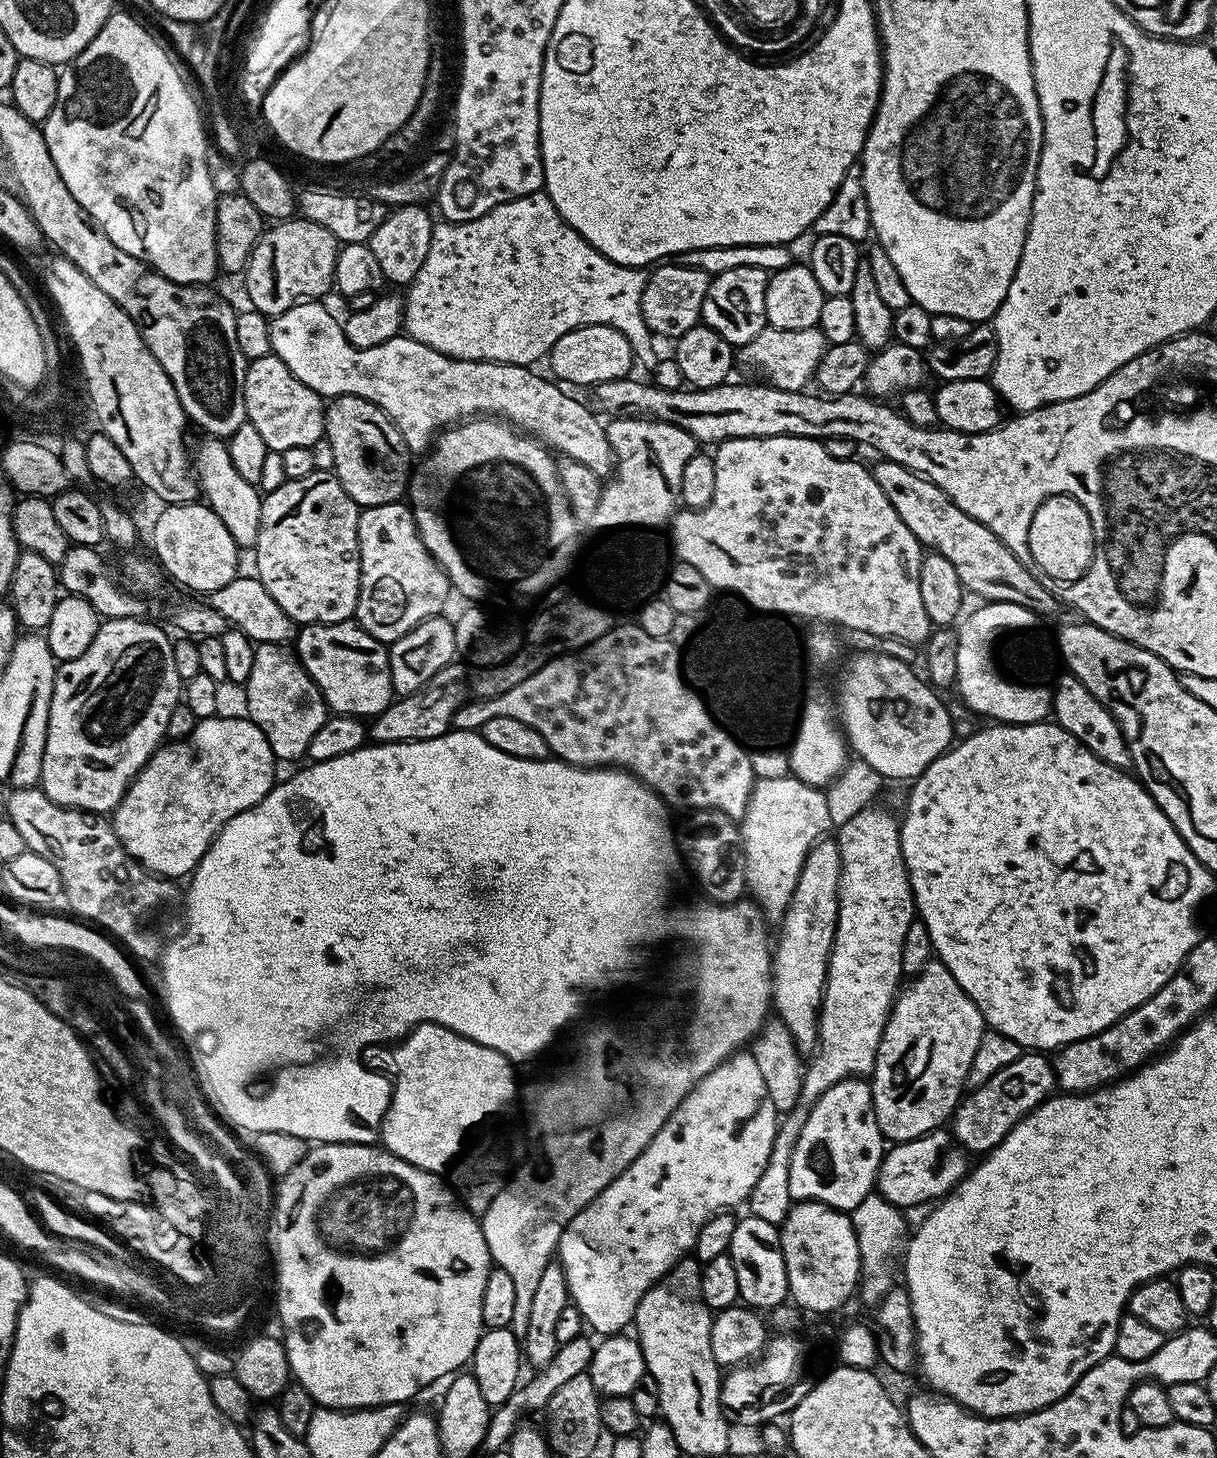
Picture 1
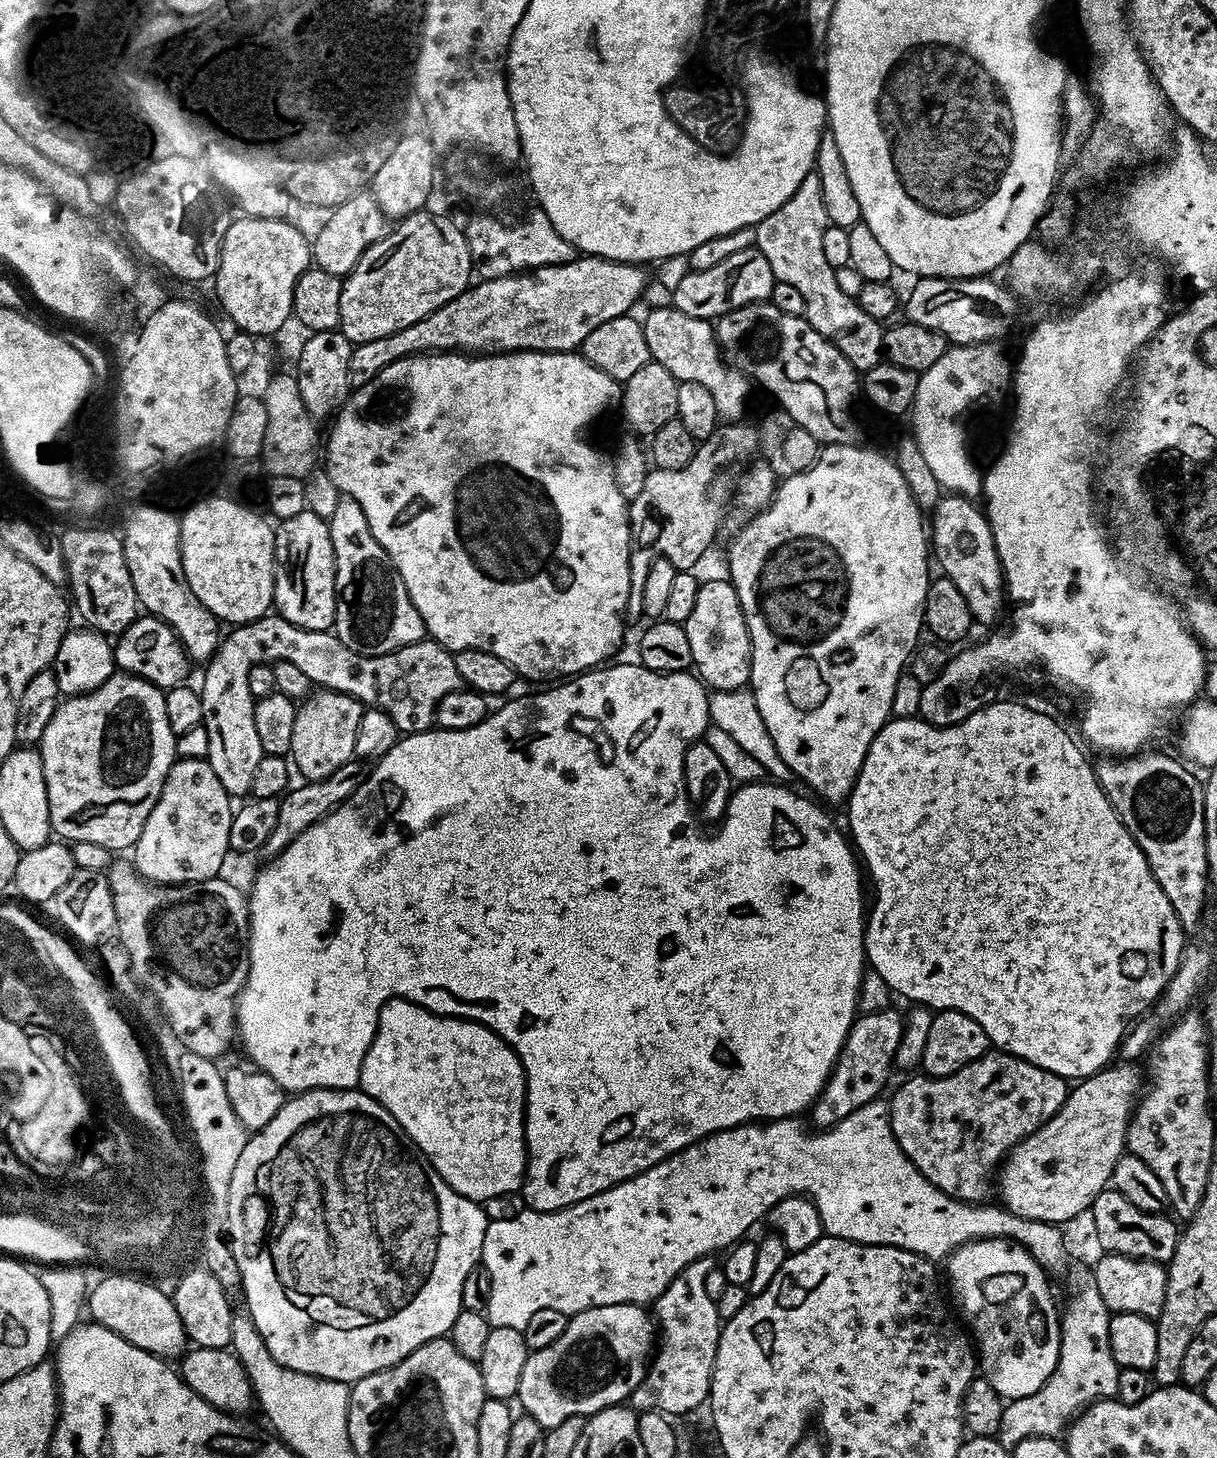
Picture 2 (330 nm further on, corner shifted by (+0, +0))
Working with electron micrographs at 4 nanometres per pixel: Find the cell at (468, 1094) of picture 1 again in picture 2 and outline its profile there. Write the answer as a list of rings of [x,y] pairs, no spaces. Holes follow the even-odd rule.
[[[393,998],[382,1006],[378,1014],[378,1026],[370,1042],[370,1050],[362,1058],[359,1091],[374,1098],[402,1126],[402,1130],[412,1139],[416,1149],[432,1163],[434,1171],[444,1179],[458,1194],[468,1200],[485,1202],[496,1200],[499,1196],[519,1193],[524,1182],[524,1171],[528,1168],[528,1143],[524,1140],[524,1114],[526,1111],[526,1081],[524,1067],[516,1052],[497,1032],[492,1032],[485,1024],[477,1020],[461,1020],[459,1016],[439,1016],[437,1012],[426,1010],[422,1005],[409,1000]]]

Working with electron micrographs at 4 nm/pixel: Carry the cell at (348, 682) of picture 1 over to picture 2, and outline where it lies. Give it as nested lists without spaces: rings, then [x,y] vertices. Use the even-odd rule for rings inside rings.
[[[316,690],[304,697],[296,709],[291,763],[305,781],[321,780],[356,756],[354,742],[358,738],[358,722],[362,722],[365,705],[341,692]]]

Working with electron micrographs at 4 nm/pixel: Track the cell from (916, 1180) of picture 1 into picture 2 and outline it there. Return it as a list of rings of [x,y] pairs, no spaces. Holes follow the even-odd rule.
[[[1116,1062],[1093,1076],[1085,1076],[1069,1091],[1066,1102],[1054,1118],[1012,1147],[998,1169],[998,1196],[1000,1192],[1003,1207],[1027,1220],[1041,1220],[1057,1226],[1064,1226],[1067,1220],[1083,1212],[1085,1215],[1091,1209],[1094,1198],[1109,1187],[1114,1166],[1126,1152],[1128,1121],[1142,1092],[1142,1076],[1136,1073],[1136,1067],[1132,1062]]]

